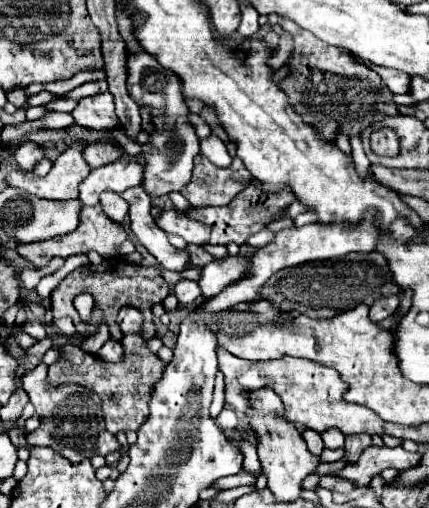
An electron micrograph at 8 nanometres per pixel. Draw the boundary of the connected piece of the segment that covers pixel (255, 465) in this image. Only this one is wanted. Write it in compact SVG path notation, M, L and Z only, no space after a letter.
M228 437L228 441L232 445L236 445L243 455L243 466L248 472L261 471L261 464L258 459L257 447L254 443L248 440L237 440L233 437Z

